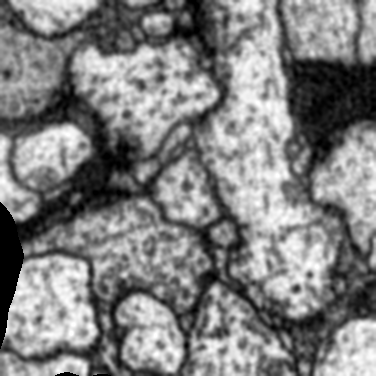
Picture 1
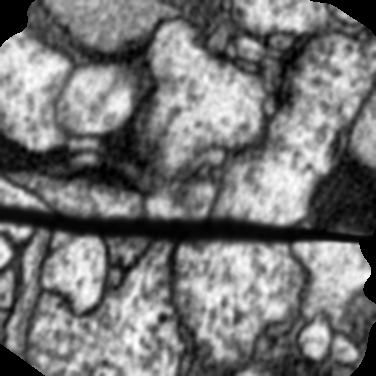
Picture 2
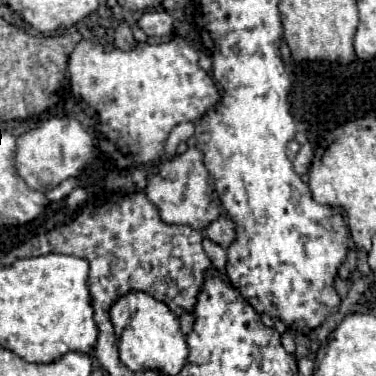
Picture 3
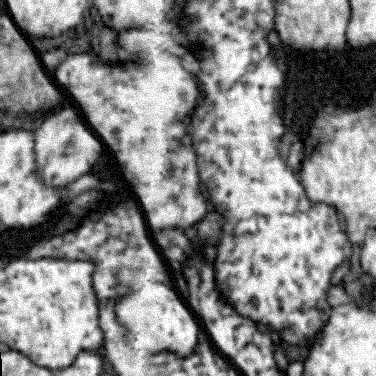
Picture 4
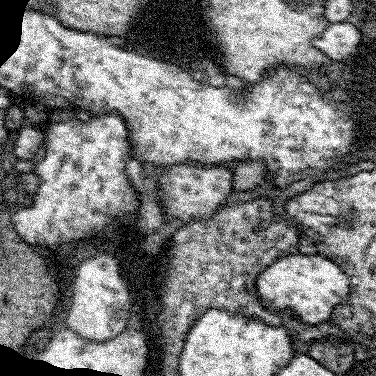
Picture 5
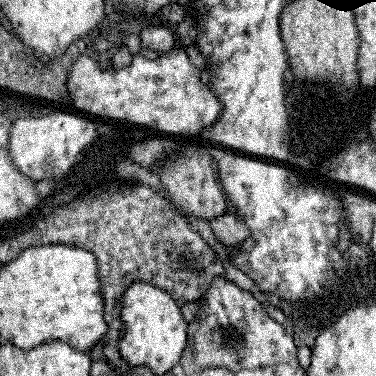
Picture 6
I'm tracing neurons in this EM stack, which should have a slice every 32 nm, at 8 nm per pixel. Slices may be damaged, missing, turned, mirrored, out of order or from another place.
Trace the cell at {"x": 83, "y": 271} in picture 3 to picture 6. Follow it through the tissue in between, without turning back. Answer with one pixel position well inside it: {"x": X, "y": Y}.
{"x": 52, "y": 293}

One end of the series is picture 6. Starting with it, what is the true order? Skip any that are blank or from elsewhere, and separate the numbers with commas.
6, 5, 1, 3, 2, 4

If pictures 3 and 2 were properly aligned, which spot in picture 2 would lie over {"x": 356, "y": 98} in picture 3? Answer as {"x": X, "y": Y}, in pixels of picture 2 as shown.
{"x": 375, "y": 219}

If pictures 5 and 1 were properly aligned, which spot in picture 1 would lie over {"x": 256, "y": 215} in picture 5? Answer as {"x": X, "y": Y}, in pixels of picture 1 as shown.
{"x": 194, "y": 261}

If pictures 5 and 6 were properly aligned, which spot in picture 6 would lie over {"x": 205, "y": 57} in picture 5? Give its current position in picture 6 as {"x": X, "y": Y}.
{"x": 310, "y": 162}

